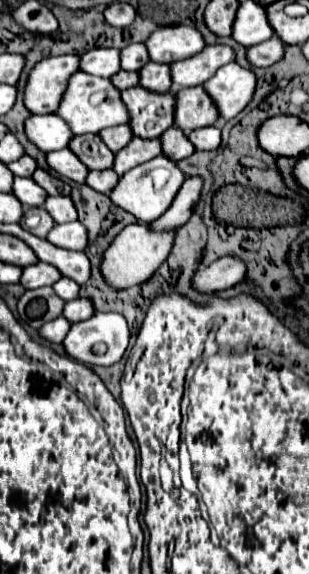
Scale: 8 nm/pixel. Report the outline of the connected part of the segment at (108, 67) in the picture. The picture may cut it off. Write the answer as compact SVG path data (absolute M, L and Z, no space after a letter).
M95 47L81 55L81 71L97 77L111 77L119 71L119 51Z

